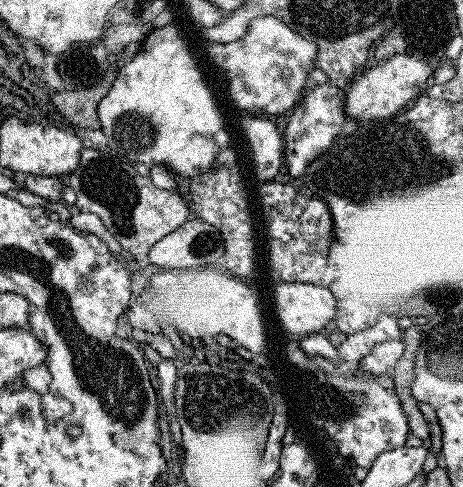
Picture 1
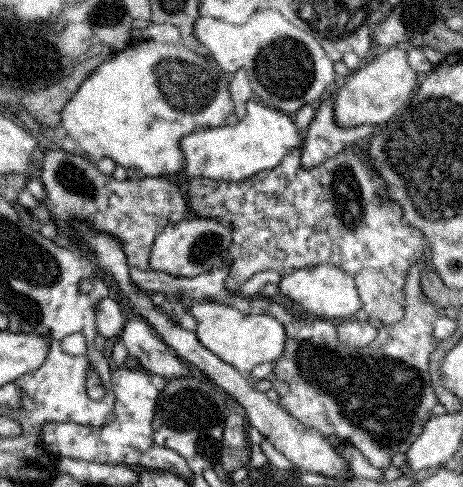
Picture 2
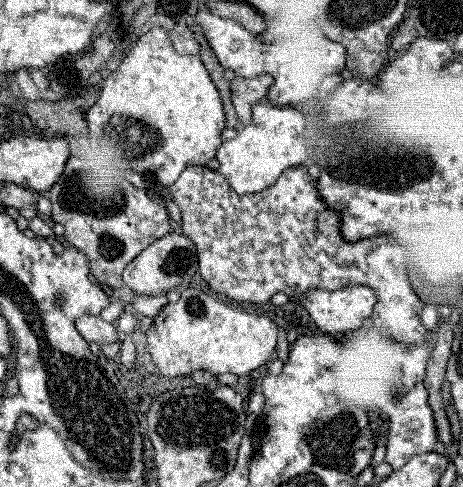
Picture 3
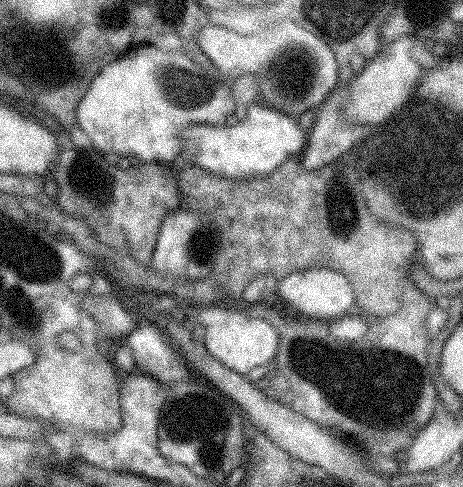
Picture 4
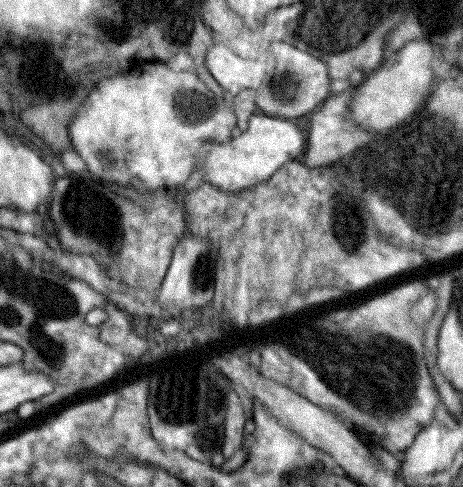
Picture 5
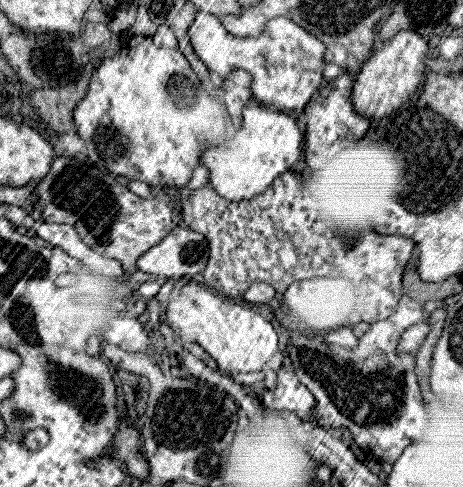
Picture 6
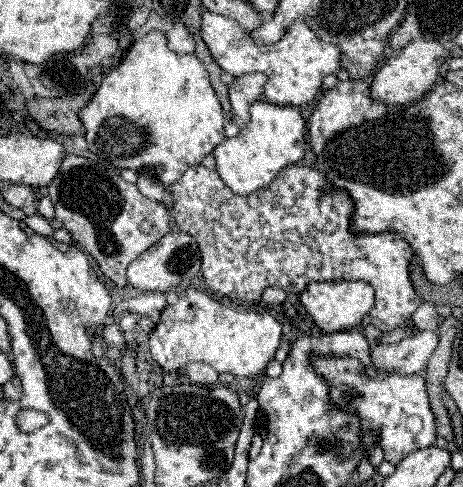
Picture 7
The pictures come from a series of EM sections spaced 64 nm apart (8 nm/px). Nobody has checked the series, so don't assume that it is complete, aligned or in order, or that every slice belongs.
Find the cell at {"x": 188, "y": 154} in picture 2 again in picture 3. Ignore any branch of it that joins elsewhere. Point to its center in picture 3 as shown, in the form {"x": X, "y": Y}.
{"x": 252, "y": 161}

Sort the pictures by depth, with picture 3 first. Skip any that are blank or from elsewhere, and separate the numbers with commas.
3, 7, 1, 6, 5, 4, 2

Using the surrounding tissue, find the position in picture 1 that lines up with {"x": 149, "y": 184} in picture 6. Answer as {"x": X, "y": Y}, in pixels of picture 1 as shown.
{"x": 163, "y": 171}

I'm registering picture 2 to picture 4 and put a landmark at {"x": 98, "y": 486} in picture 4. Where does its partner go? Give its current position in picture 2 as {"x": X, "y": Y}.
{"x": 90, "y": 482}

